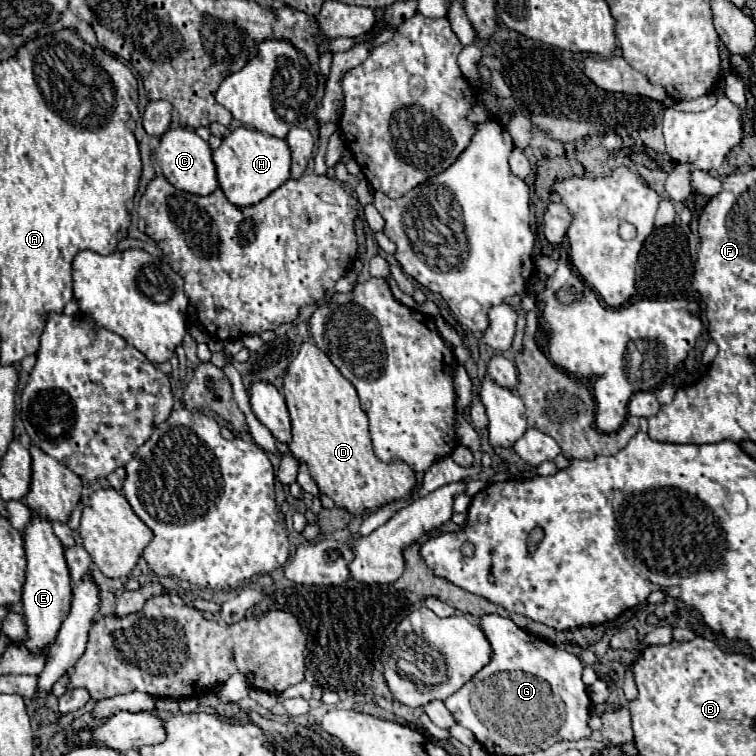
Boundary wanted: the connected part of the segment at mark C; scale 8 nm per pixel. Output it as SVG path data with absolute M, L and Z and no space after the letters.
M169 128L155 148L155 164L163 172L163 176L177 188L191 194L207 196L217 188L217 174L215 164L211 160L211 148L205 140L201 140L193 128Z

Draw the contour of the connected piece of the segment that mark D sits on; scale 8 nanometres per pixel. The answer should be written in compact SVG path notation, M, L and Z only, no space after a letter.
M303 342L297 358L289 364L287 374L283 376L283 396L291 414L293 440L289 450L295 458L307 464L311 478L317 482L319 490L333 498L339 508L347 508L351 514L363 514L365 510L379 508L393 500L401 500L411 494L417 484L415 472L403 462L383 462L375 456L371 448L371 438L367 432L367 414L359 406L359 396L353 384L333 366L333 362L311 342Z

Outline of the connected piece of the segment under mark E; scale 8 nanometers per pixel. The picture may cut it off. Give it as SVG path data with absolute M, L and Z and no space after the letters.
M31 510L31 520L25 528L25 556L27 556L27 580L23 586L23 616L27 624L27 648L31 652L41 652L49 644L53 644L63 620L67 618L67 612L71 610L71 576L69 568L63 556L63 544L55 536L51 520L43 514L37 514Z

